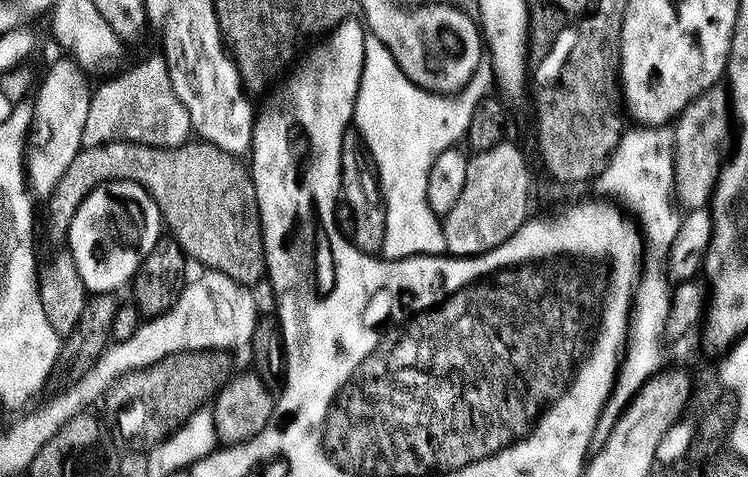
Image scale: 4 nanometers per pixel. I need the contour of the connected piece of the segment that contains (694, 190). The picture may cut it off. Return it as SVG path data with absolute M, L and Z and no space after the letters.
M720 86L714 87L689 104L674 128L675 197L677 203L688 212L700 210L711 203L724 165L722 147L727 144L730 136L732 107L727 91L722 89Z

